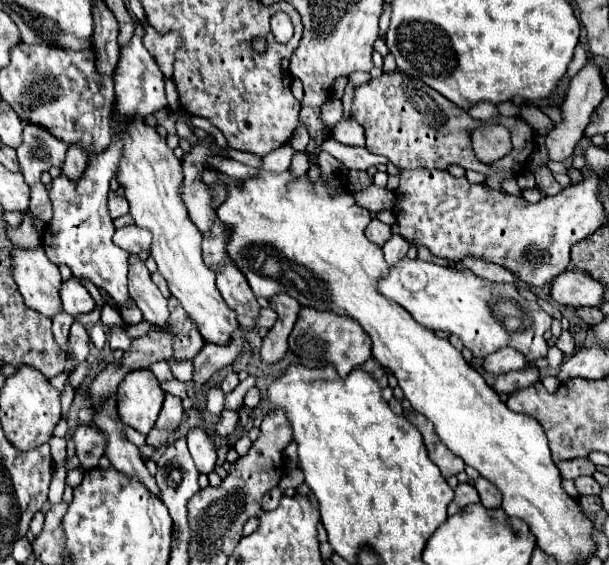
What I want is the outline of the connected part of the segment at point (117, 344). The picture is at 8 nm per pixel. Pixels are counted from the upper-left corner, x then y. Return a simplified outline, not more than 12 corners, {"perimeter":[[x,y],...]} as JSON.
{"perimeter":[[121,324],[109,328],[109,344],[113,350],[127,350],[133,338],[127,326]]}

